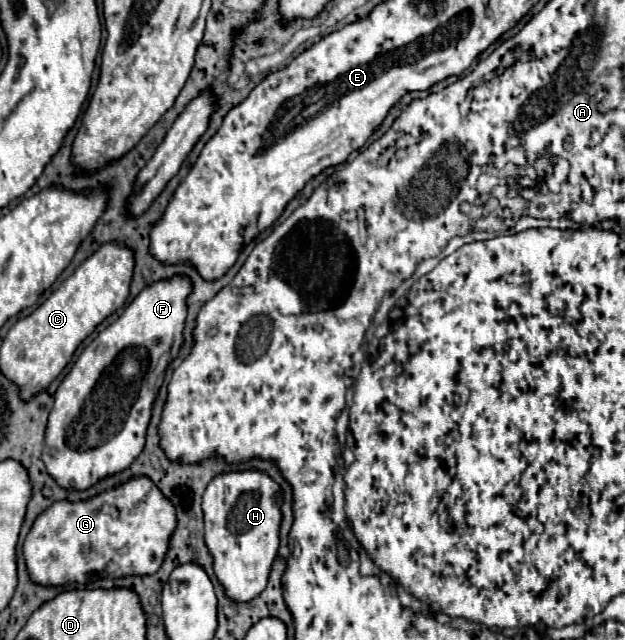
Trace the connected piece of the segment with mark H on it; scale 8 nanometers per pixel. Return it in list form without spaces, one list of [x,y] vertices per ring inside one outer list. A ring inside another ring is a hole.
[[[260,469],[220,473],[206,487],[202,501],[206,545],[214,555],[216,577],[230,599],[250,601],[264,591],[280,547],[280,507],[280,485]]]

